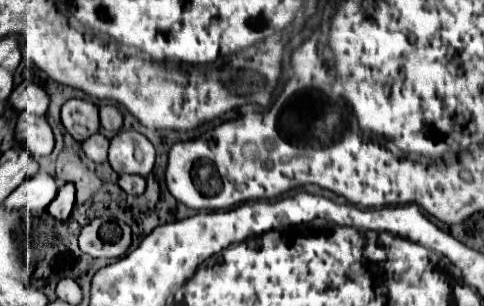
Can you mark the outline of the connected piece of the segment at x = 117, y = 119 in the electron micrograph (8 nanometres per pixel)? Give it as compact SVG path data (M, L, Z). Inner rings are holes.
M104 104L100 106L100 122L108 132L118 132L122 128L122 112L114 104Z

